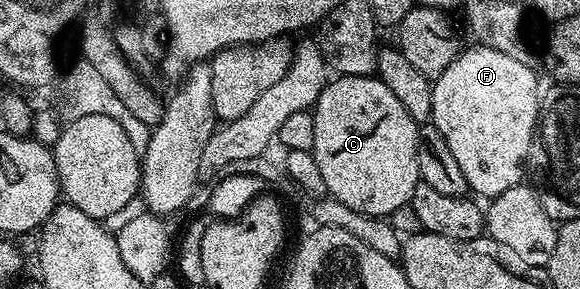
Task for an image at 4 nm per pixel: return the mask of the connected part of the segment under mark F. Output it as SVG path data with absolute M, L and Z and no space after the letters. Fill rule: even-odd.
M482 44L466 47L455 58L455 62L451 62L451 66L447 66L447 70L443 70L443 74L433 80L433 115L431 123L437 127L439 134L443 134L443 139L447 141L447 146L451 149L451 154L455 157L455 162L459 162L459 170L463 170L463 178L467 178L469 183L469 192L476 194L478 197L492 198L503 194L503 190L511 190L511 186L522 183L524 174L527 172L527 161L531 155L531 149L535 139L535 129L537 126L537 105L539 103L539 88L537 92L537 76L528 67L530 66L524 60L516 60L511 58L511 54L503 54L494 48L488 48Z

